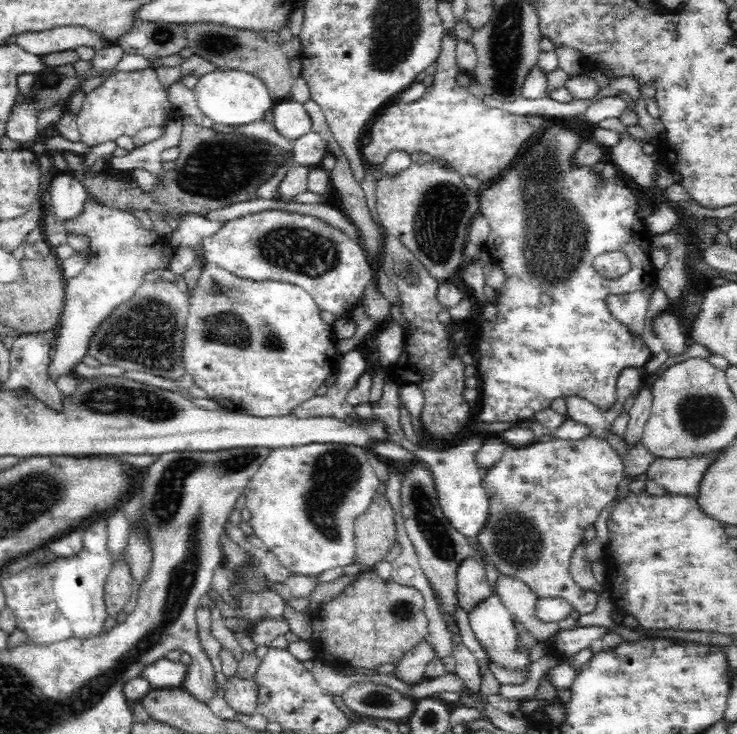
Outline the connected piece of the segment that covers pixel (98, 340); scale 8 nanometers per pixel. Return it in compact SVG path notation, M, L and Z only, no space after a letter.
M150 277L130 300L120 303L99 324L89 342L88 356L102 365L178 381L187 374L182 364L182 342L188 314L188 298L176 287L176 282L154 281Z

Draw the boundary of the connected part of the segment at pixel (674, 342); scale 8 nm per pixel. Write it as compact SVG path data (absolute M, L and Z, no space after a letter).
M667 311L660 312L650 320L651 330L663 341L663 348L670 356L676 356L686 351L687 342L683 325L679 316Z

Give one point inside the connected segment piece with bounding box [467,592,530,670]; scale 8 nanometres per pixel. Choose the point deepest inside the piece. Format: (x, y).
(492, 625)

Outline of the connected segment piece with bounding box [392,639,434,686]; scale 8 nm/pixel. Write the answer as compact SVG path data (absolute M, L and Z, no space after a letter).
M428 639L424 640L396 662L392 675L408 686L417 685L426 679L426 664L432 658L434 658L434 650L430 647Z

